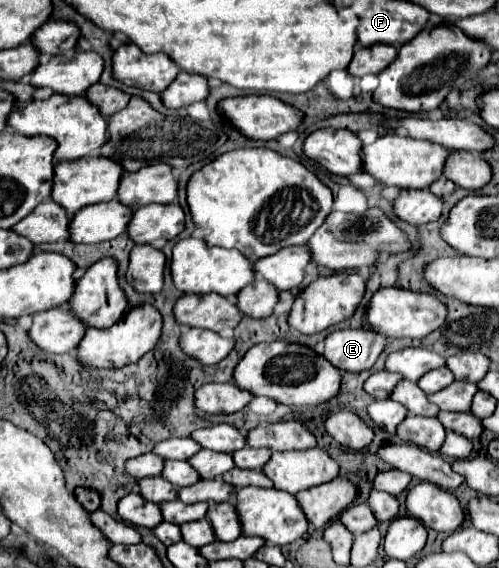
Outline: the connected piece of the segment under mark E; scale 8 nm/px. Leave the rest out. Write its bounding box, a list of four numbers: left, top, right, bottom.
[322,329,386,371]

